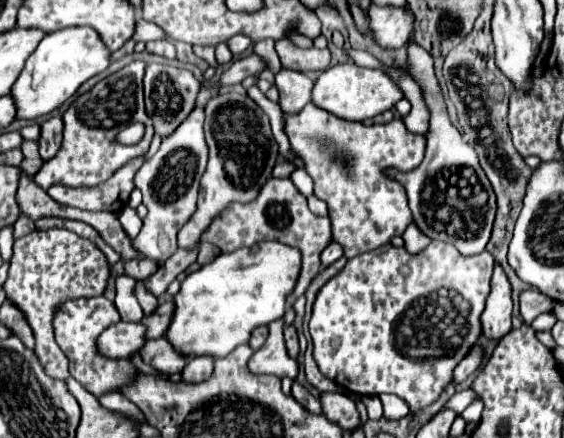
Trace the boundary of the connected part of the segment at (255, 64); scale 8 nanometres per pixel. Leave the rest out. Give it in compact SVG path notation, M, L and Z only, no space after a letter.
M246 55L242 59L236 59L222 75L220 75L220 83L218 87L228 87L228 85L236 85L240 83L244 77L254 75L258 71L266 69L266 65L262 63L262 59L258 55Z

